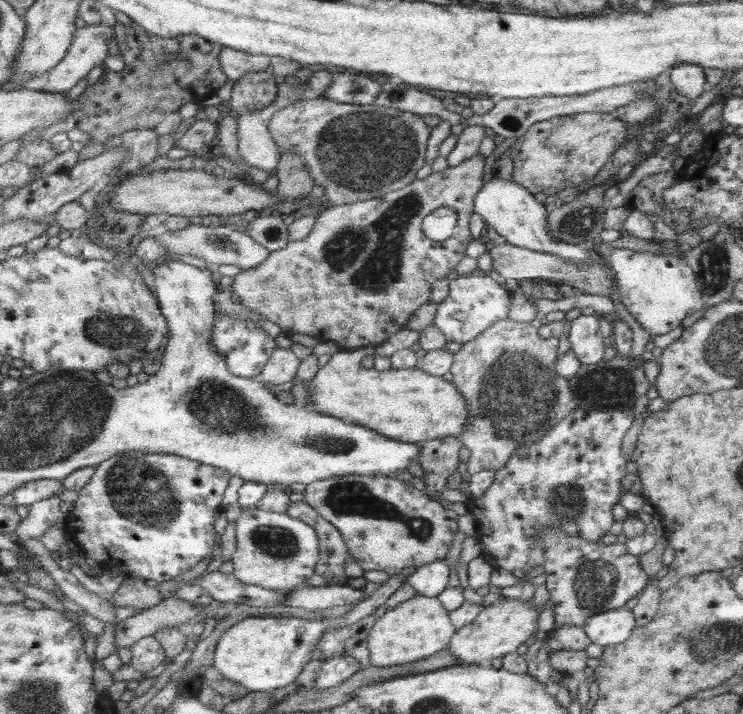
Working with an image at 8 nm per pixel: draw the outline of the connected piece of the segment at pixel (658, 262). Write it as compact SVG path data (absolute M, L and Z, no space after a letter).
M613 248L607 254L607 262L616 275L619 301L649 336L675 330L685 316L702 308L703 302L696 290L693 271L682 258L669 254L656 255L649 251Z

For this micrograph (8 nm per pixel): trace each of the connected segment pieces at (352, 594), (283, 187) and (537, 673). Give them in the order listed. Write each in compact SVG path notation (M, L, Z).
M331 583L316 587L304 585L293 590L291 596L287 596L287 600L281 605L319 610L345 606L345 604L357 604L367 598L365 590L353 588L347 583Z
M293 152L281 154L280 164L275 172L280 179L278 196L283 200L307 199L316 184L305 162Z
M535 641L527 647L527 652L522 656L526 663L527 675L536 678L537 682L546 687L558 684L563 678L563 674L553 671L547 665L549 652L551 651L544 641Z

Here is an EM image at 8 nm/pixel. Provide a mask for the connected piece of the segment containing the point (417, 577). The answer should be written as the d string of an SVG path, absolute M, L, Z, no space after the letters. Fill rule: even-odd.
M433 561L419 567L417 572L408 576L408 583L417 594L435 598L449 587L451 571L451 567L446 561Z

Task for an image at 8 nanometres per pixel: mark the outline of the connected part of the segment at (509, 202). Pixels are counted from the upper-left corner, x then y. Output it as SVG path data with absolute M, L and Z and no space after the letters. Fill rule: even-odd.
M489 178L479 188L473 202L474 214L477 214L488 228L492 228L507 243L537 252L557 255L561 259L573 261L573 263L581 263L581 261L585 261L585 259L589 259L593 255L593 253L581 250L575 244L567 244L567 242L552 238L545 229L546 212L543 204L539 204L527 189L509 179Z

